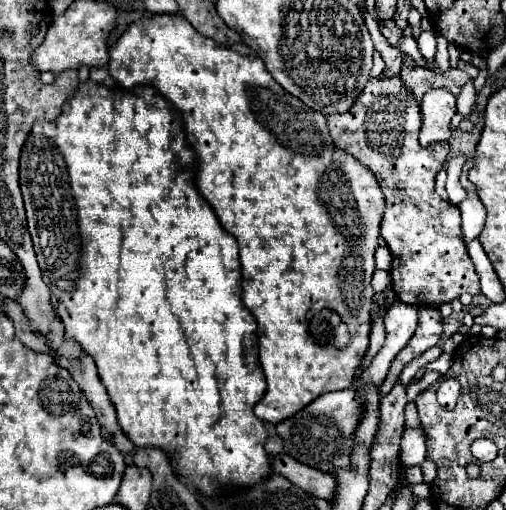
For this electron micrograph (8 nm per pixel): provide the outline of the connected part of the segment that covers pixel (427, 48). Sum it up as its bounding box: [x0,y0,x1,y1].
[417,31,436,66]

